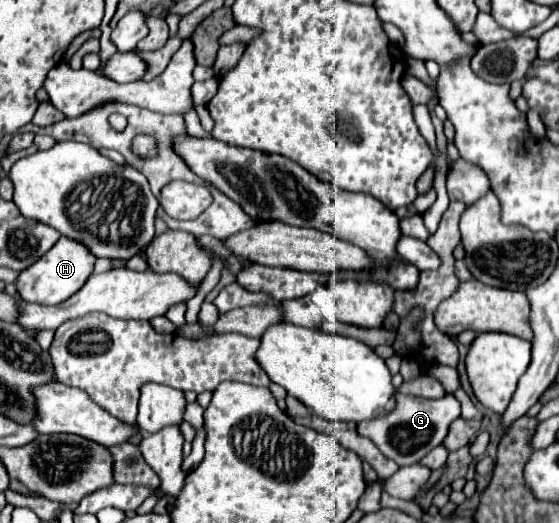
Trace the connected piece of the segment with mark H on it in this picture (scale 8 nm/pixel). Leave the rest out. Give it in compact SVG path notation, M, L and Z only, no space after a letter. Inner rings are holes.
M60 237L58 245L46 253L46 257L40 257L30 269L22 271L16 279L16 291L22 301L26 303L40 303L40 305L58 305L72 297L92 275L96 257L78 241L70 241L68 237Z

